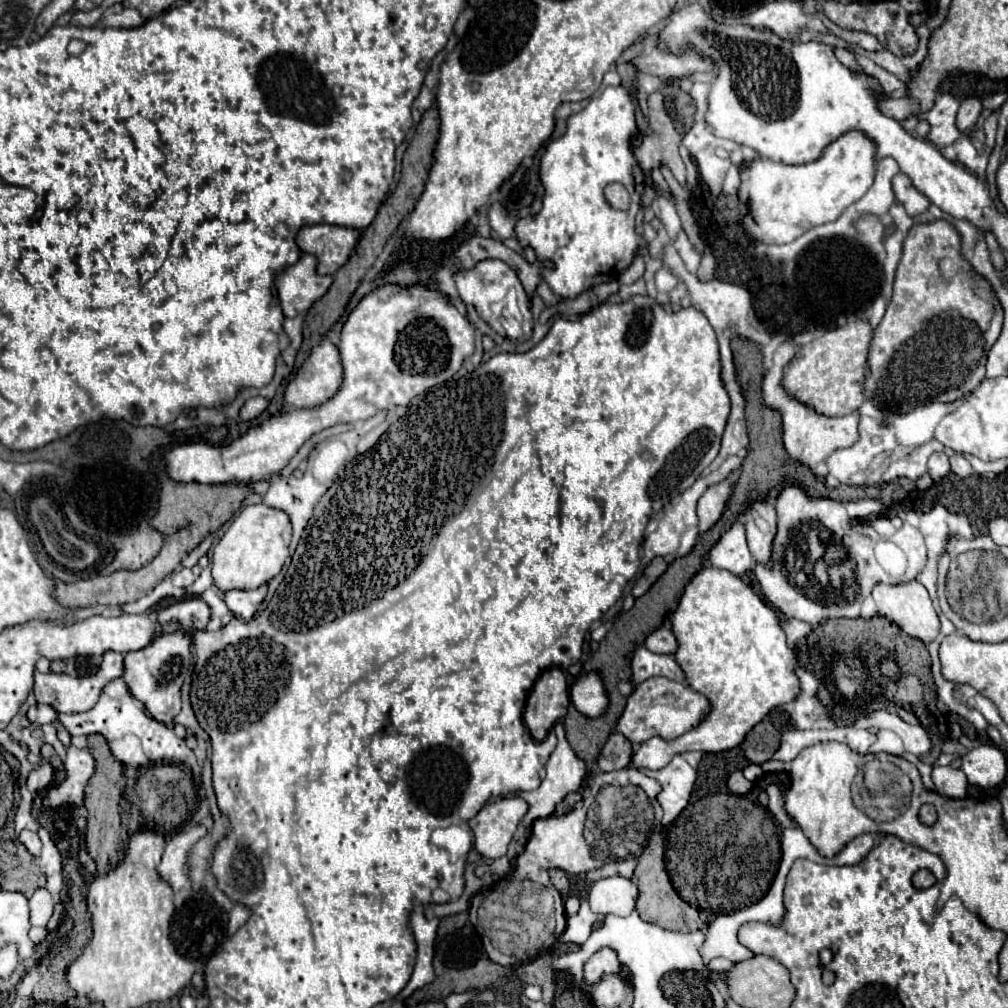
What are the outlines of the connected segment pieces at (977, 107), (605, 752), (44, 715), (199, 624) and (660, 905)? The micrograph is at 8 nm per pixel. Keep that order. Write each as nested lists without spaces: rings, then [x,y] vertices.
[[[975,95],[967,97],[967,99],[961,103],[959,115],[957,115],[957,127],[959,127],[959,131],[965,133],[965,131],[973,129],[973,125],[977,123],[977,117],[981,115],[981,111],[983,111],[981,99],[975,97]]]
[[[617,731],[609,735],[607,743],[603,745],[599,757],[597,757],[597,767],[601,771],[615,771],[615,769],[623,769],[629,765],[633,755],[633,745],[631,741],[627,741],[623,735],[619,735]]]
[[[37,703],[37,705],[29,707],[29,711],[27,711],[27,719],[29,719],[31,723],[37,723],[37,725],[53,723],[55,717],[57,717],[57,713],[55,713],[55,709],[49,707],[49,705],[39,705],[39,703]]]
[[[191,597],[161,609],[157,615],[157,623],[179,623],[181,627],[193,627],[193,631],[203,631],[209,623],[209,617],[209,605],[201,597]]]
[[[653,833],[651,839],[649,839],[649,845],[645,847],[645,851],[639,855],[639,865],[631,877],[631,881],[639,887],[639,899],[637,899],[637,913],[643,921],[649,921],[649,923],[655,923],[663,929],[669,929],[669,931],[683,931],[683,933],[689,933],[689,931],[697,931],[697,929],[703,929],[703,921],[697,913],[695,907],[691,907],[689,903],[685,903],[677,891],[673,889],[671,881],[669,881],[669,875],[665,871],[665,841],[659,833]]]

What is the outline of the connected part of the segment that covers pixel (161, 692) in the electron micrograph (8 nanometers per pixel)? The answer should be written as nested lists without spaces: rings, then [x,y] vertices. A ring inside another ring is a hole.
[[[187,631],[159,633],[147,647],[125,655],[123,679],[131,693],[147,707],[149,715],[167,727],[173,725],[175,715],[181,711],[181,685],[185,671],[193,659],[193,639]]]

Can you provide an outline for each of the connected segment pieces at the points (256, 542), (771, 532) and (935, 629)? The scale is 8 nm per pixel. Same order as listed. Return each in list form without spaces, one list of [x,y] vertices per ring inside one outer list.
[[[265,503],[249,505],[227,527],[225,535],[213,547],[213,579],[221,591],[229,589],[257,589],[281,573],[289,557],[291,519],[285,511],[267,507]]]
[[[765,499],[753,501],[743,513],[743,521],[755,561],[767,563],[771,557],[771,539],[775,537],[775,507]]]
[[[917,579],[909,583],[899,583],[899,585],[887,585],[887,583],[877,583],[873,589],[873,599],[877,603],[877,611],[883,617],[889,617],[893,623],[897,623],[907,635],[913,635],[921,639],[923,643],[931,643],[937,633],[939,633],[939,617],[931,605],[927,589],[917,583]]]

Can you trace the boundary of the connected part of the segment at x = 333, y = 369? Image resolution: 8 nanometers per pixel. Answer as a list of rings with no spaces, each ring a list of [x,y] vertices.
[[[323,337],[321,343],[311,351],[305,365],[299,369],[299,373],[289,381],[285,389],[285,405],[289,409],[315,409],[327,403],[339,391],[341,383],[343,383],[343,365],[339,349],[327,337]]]

